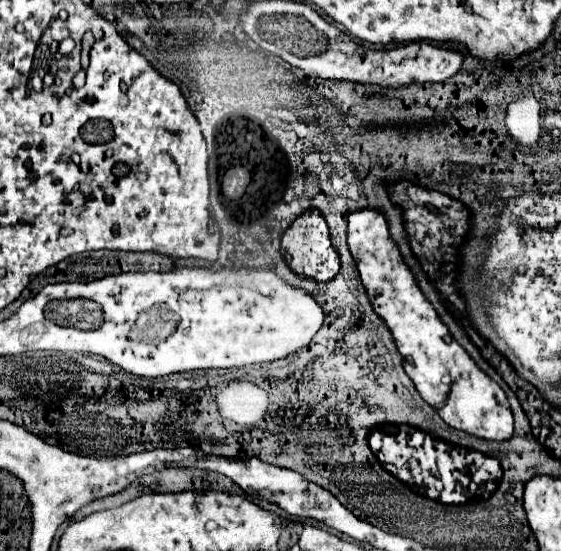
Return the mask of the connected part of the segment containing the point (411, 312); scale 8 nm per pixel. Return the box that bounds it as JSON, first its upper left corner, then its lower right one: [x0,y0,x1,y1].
[347,209,513,439]

